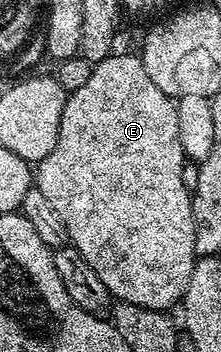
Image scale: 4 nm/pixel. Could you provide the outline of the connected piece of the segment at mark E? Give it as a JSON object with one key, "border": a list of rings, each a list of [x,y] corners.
{"border":[[[110,54],[105,60],[99,60],[92,69],[90,78],[83,86],[78,86],[78,90],[67,93],[64,109],[62,110],[62,122],[58,130],[58,142],[54,142],[54,150],[46,154],[34,168],[35,187],[46,194],[50,206],[58,210],[62,222],[68,231],[69,241],[80,249],[82,258],[94,266],[94,274],[102,278],[104,291],[109,297],[117,301],[142,306],[150,310],[172,310],[172,307],[179,305],[183,301],[186,290],[190,286],[190,274],[194,270],[198,259],[196,254],[196,219],[192,213],[193,193],[190,191],[190,184],[184,181],[184,164],[186,157],[183,152],[182,142],[179,138],[177,101],[163,93],[146,74],[146,67],[139,55],[116,56]]]}

